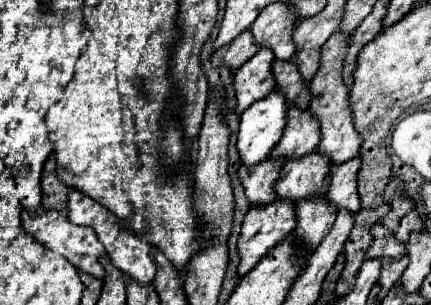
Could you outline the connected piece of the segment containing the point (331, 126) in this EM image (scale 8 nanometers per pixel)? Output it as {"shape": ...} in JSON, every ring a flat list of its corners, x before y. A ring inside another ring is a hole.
{"shape":[[335,32,323,44,321,66,309,86,309,94,311,94,309,112,321,126,321,140,319,140,317,152,323,156,329,156,331,164,343,164,343,162,355,158,359,154,359,146,361,146,361,136,357,134,357,130,353,128,353,122,351,122,351,108,347,108,349,106,349,90,341,78,341,66,343,66,343,56,347,50,347,40,349,38,345,38,341,32]]}

